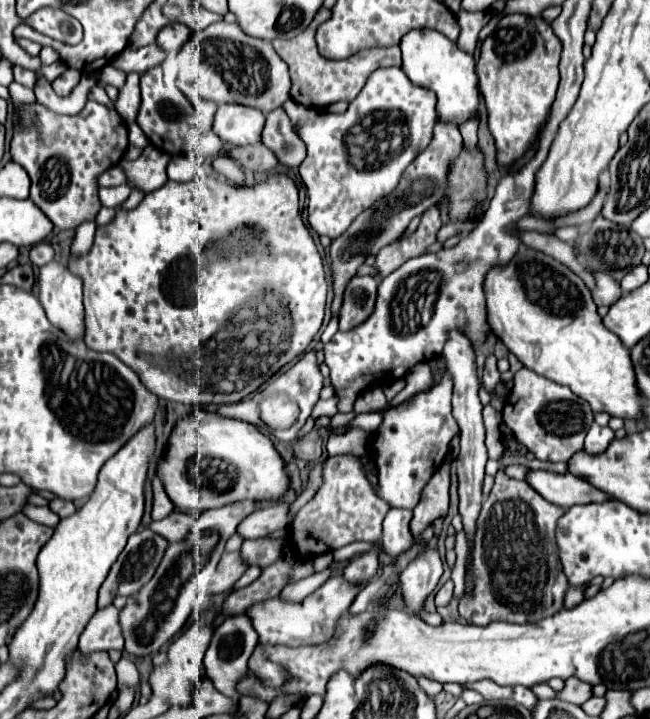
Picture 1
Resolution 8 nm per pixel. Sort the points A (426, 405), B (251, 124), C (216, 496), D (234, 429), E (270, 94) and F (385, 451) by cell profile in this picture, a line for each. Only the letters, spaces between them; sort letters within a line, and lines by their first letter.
A F
B
C D
E

